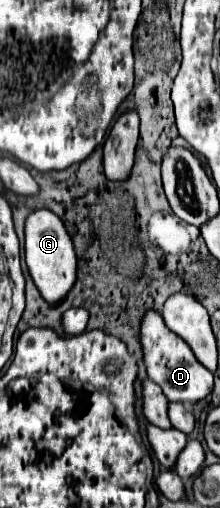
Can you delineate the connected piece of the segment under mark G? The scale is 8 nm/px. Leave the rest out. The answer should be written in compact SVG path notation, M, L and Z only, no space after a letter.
M34 210L28 220L26 220L26 244L24 244L24 254L26 254L26 264L28 272L40 290L42 298L48 304L58 304L62 302L68 292L76 284L76 266L78 266L78 256L74 242L70 234L64 228L64 222L50 210Z

